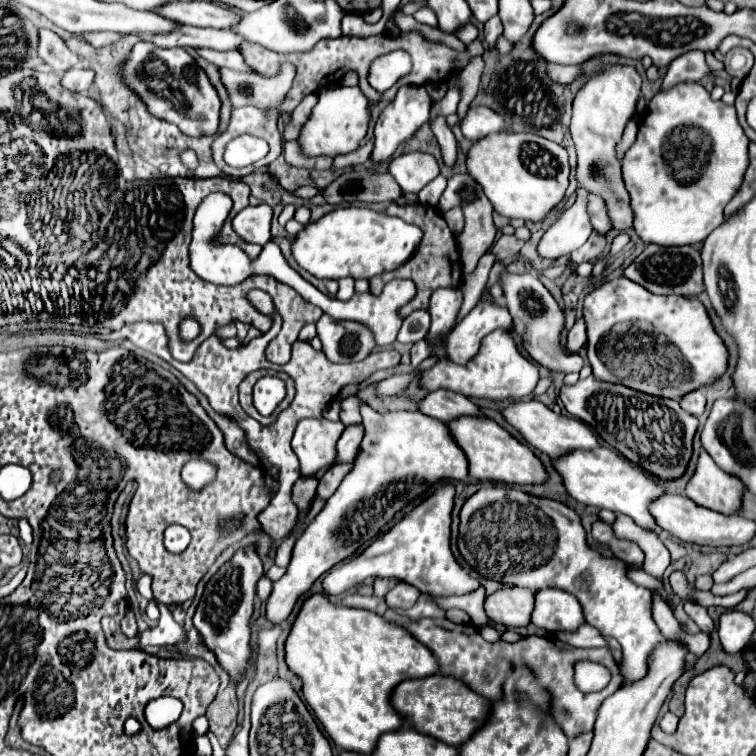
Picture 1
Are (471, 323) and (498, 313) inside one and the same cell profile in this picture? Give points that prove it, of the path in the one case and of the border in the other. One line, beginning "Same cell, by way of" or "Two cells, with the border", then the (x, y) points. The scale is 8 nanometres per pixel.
Same cell, by way of (484, 317)

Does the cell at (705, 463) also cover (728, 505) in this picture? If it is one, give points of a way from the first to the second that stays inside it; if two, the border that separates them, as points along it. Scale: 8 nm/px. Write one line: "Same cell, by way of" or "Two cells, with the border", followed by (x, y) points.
Same cell, by way of (713, 485)

